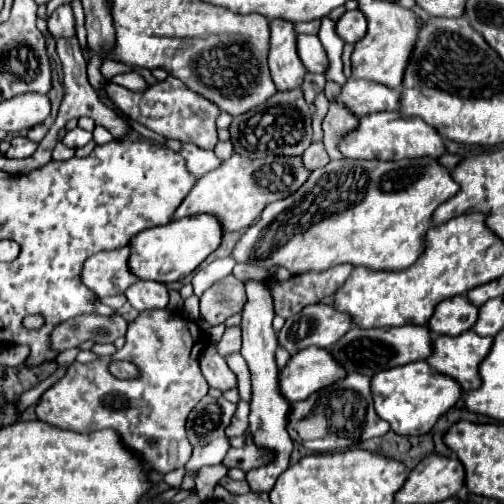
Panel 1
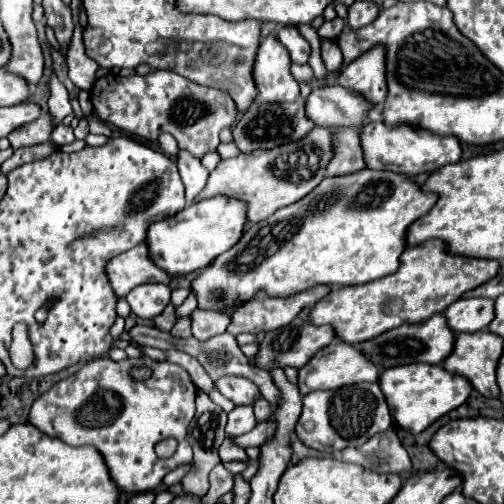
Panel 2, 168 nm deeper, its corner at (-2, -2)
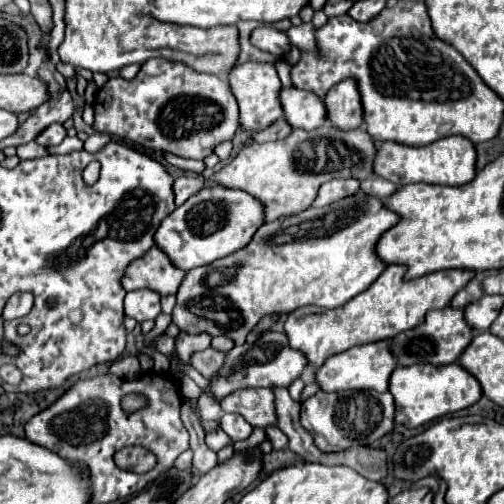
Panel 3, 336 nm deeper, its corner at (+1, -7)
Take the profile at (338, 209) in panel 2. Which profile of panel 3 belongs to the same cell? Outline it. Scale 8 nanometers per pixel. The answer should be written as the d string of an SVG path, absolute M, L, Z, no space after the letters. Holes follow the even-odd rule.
M361 189L355 195L349 195L345 199L339 199L337 203L331 203L329 209L333 209L331 211L335 217L333 221L325 217L323 207L309 207L297 215L289 215L273 223L265 223L257 229L249 245L245 245L243 249L231 253L229 257L217 259L211 265L203 265L193 271L187 271L177 291L173 323L187 333L205 331L213 337L227 335L237 345L243 345L249 331L267 313L289 313L305 305L333 309L333 307L341 307L343 303L347 303L349 299L365 291L387 267L385 261L377 255L375 245L385 231L389 231L395 223L399 223L399 215L387 209L383 199L365 195Z

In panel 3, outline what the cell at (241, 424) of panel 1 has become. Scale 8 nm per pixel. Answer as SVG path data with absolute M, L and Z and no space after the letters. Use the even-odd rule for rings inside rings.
M223 415L221 417L221 429L233 439L233 441L241 441L247 439L253 431L253 427L241 417L241 415Z

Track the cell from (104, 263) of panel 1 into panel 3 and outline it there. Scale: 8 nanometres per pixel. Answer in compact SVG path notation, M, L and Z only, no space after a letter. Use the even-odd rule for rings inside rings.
M153 245L145 255L129 263L129 269L125 269L125 275L121 279L121 285L125 291L147 287L157 291L159 295L175 295L183 275L185 273L173 267L169 257Z

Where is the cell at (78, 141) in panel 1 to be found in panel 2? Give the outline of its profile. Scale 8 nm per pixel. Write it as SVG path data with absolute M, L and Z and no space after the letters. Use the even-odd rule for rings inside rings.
M58 124L52 132L52 138L50 138L56 146L64 146L64 144L70 144L74 142L74 134L72 134L72 128L70 126L64 126L64 124Z

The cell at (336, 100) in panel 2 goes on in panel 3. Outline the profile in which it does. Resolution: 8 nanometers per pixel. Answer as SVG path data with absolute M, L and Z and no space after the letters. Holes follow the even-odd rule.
M297 87L281 89L281 105L285 111L285 119L295 129L313 131L327 121L325 101L309 91L301 91Z

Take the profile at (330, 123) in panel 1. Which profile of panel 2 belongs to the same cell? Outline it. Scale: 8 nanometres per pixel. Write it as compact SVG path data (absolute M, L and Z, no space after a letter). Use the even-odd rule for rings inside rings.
M336 128L336 158L328 164L328 176L346 176L366 168L360 138L354 128Z

